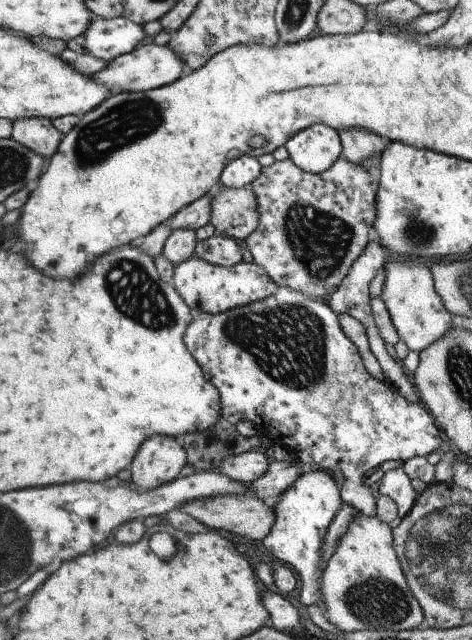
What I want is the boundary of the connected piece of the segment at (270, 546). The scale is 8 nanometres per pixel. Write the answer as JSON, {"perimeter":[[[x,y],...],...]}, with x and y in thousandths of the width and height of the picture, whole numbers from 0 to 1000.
{"perimeter":[[[648,731],[625,752],[593,770],[589,784],[576,791],[581,816],[570,833],[555,842],[561,855],[595,877],[621,883],[642,908],[636,941],[646,945],[672,944],[682,948],[678,909],[678,861],[682,845],[701,814],[727,792],[722,753],[689,734]]]}

